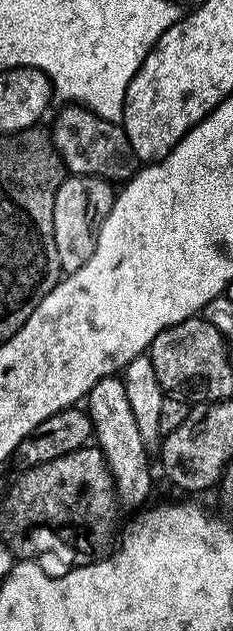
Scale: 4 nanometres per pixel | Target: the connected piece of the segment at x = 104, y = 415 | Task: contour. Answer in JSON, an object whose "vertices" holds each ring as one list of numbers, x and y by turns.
{"vertices":[[110,378,99,382,99,386,95,386,88,394,87,411,89,421,93,424,96,447,107,458,107,466,113,475,122,505,126,509,144,509,153,496,153,464,149,461,151,448,143,442,143,434,139,434,139,422,135,422,124,379]]}

